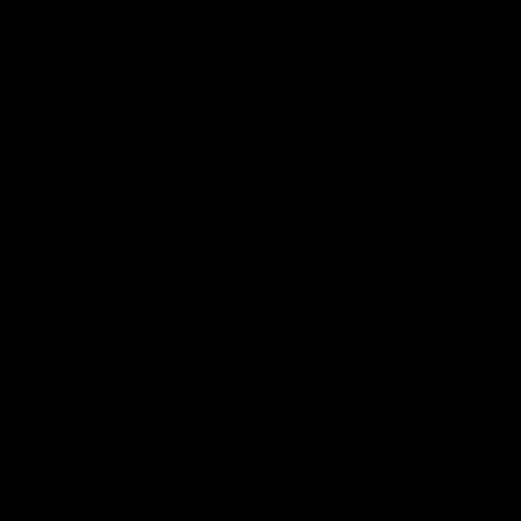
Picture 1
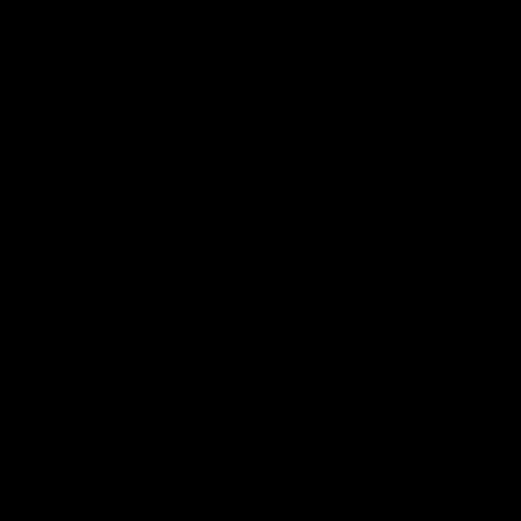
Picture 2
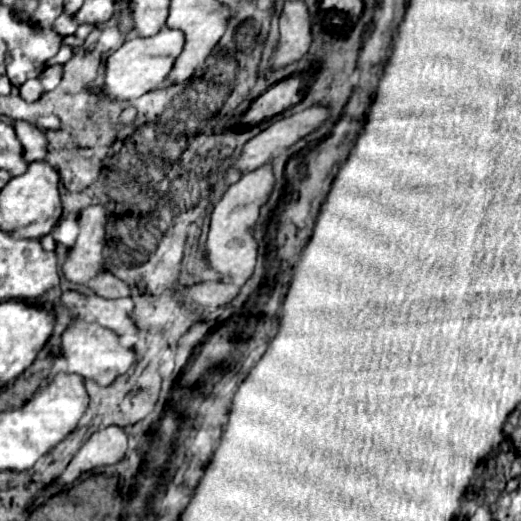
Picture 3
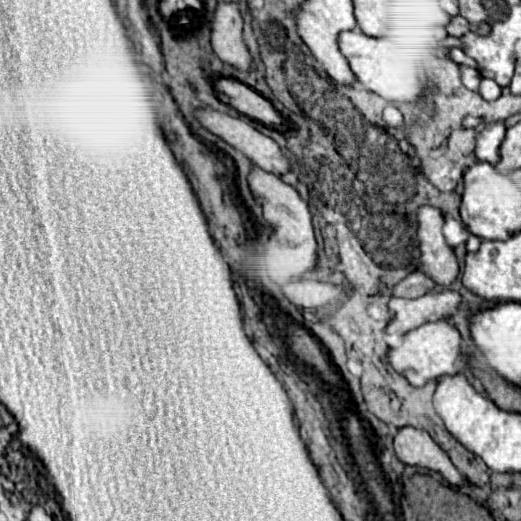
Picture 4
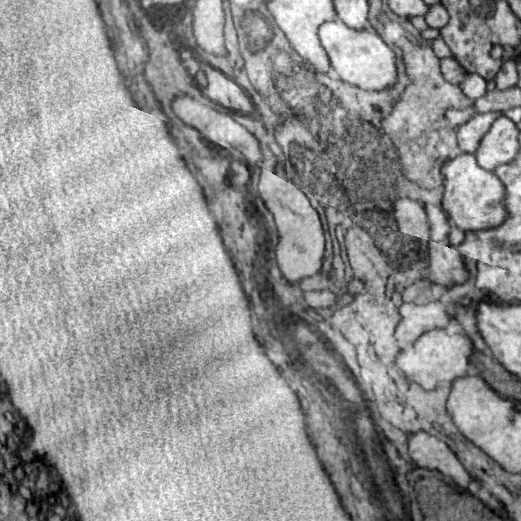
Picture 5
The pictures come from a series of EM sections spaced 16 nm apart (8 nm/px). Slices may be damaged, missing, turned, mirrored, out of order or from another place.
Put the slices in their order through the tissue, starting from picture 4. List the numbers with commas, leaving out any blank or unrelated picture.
4, 3, 5

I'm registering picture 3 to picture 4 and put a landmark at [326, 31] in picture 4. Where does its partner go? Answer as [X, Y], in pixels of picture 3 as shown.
[194, 31]

